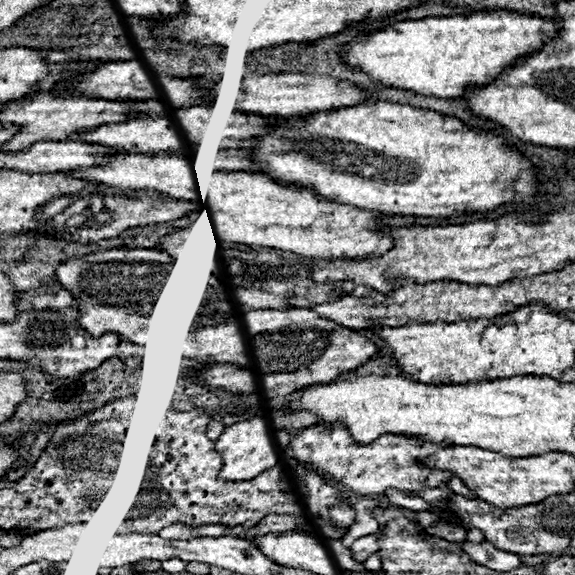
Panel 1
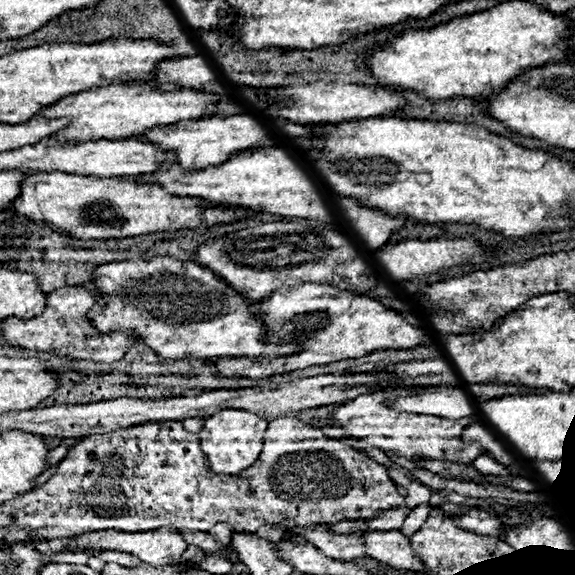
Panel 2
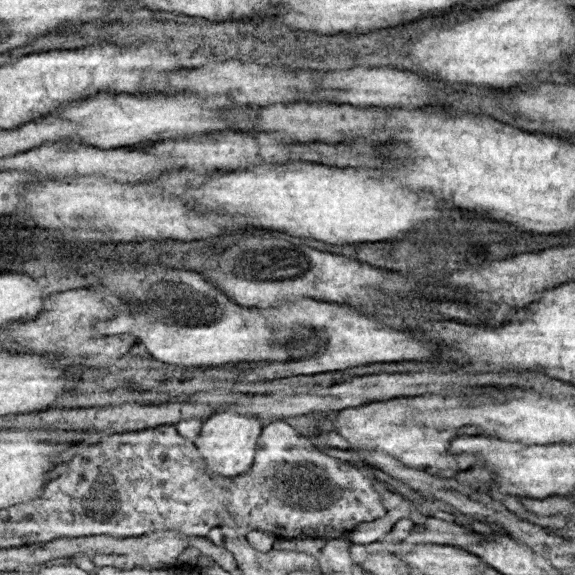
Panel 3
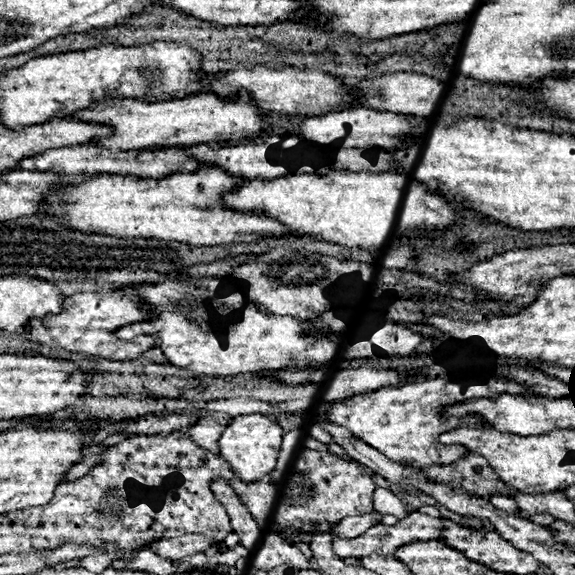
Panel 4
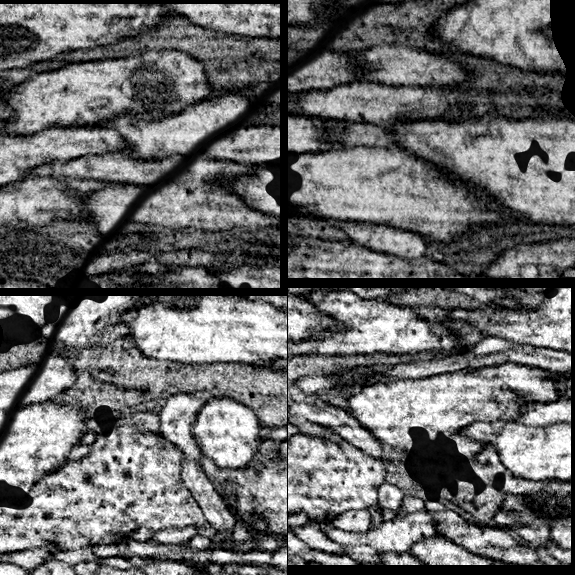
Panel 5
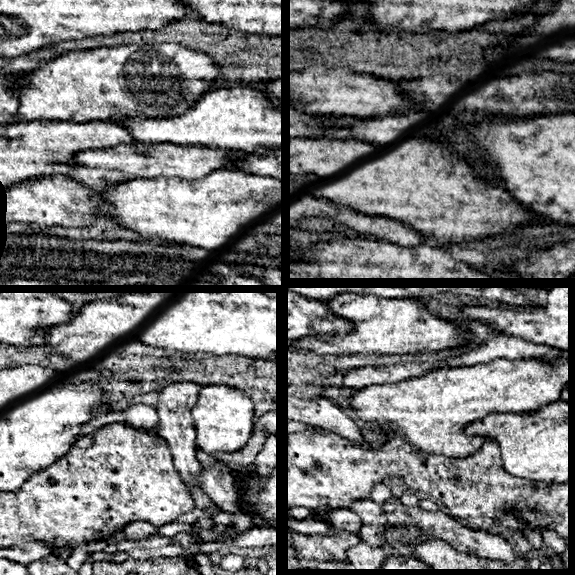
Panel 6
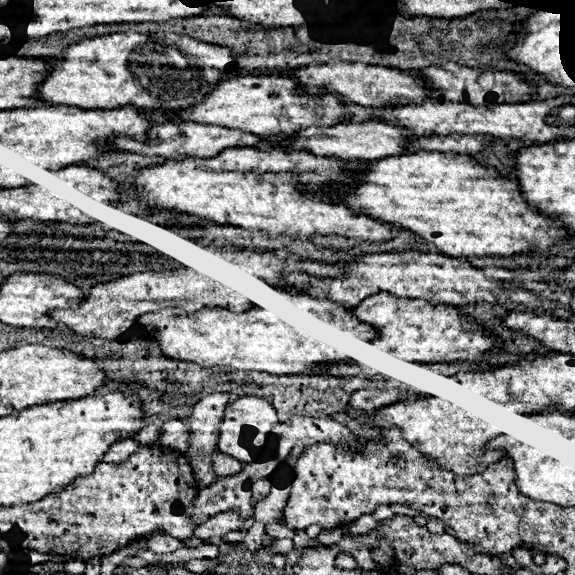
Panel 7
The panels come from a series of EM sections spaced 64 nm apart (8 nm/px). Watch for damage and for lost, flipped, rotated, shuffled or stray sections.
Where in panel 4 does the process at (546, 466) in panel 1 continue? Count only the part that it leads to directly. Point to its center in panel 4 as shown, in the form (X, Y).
(532, 464)

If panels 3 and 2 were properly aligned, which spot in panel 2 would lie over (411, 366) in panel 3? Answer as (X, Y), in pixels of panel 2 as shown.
(427, 354)

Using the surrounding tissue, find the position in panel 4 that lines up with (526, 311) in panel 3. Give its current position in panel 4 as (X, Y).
(510, 305)

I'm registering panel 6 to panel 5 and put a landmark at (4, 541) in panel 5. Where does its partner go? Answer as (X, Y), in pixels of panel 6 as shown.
(0, 537)

